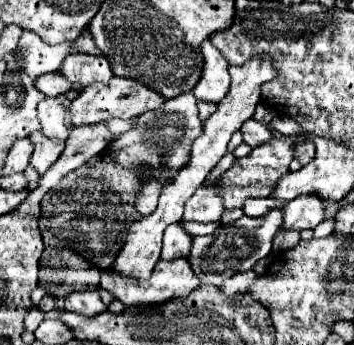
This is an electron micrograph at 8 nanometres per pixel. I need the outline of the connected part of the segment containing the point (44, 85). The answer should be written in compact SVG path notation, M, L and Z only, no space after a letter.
M49 73L49 75L41 75L37 79L37 87L39 87L39 91L43 91L49 97L57 97L57 95L67 93L71 89L71 83L67 77L63 77L59 73Z

